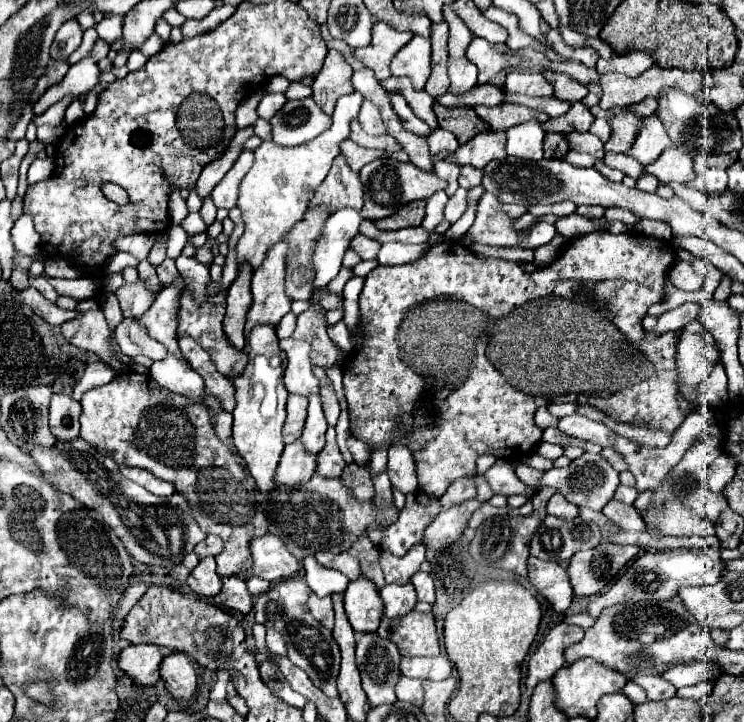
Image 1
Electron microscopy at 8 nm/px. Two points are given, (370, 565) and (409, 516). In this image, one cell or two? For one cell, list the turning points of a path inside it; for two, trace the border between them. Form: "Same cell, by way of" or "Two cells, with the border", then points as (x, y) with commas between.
Two cells, with the border (366, 535), (369, 537), (369, 540), (371, 542), (375, 543), (375, 546), (378, 546), (378, 549), (380, 551)

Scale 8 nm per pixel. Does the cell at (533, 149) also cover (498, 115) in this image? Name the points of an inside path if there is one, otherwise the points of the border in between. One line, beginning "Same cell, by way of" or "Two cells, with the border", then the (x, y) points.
Two cells, with the border (506, 131), (509, 128), (512, 128), (513, 126), (518, 126), (519, 124), (532, 122), (533, 120), (536, 120), (537, 122), (541, 123)

